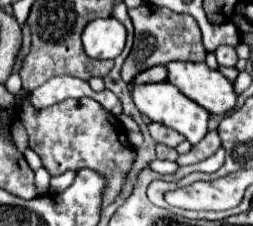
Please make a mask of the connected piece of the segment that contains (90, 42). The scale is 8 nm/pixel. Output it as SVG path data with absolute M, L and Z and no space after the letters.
M114 17L94 19L82 33L84 51L92 59L116 59L126 43L126 29Z

